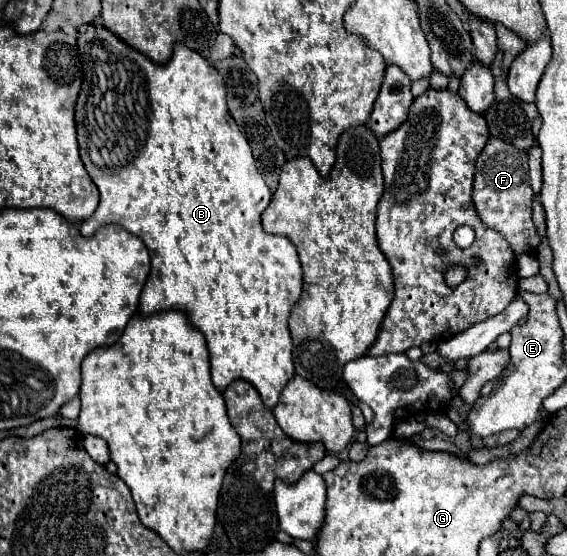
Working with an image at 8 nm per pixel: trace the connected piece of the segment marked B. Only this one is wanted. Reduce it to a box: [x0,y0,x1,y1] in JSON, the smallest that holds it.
[76,25,304,409]

